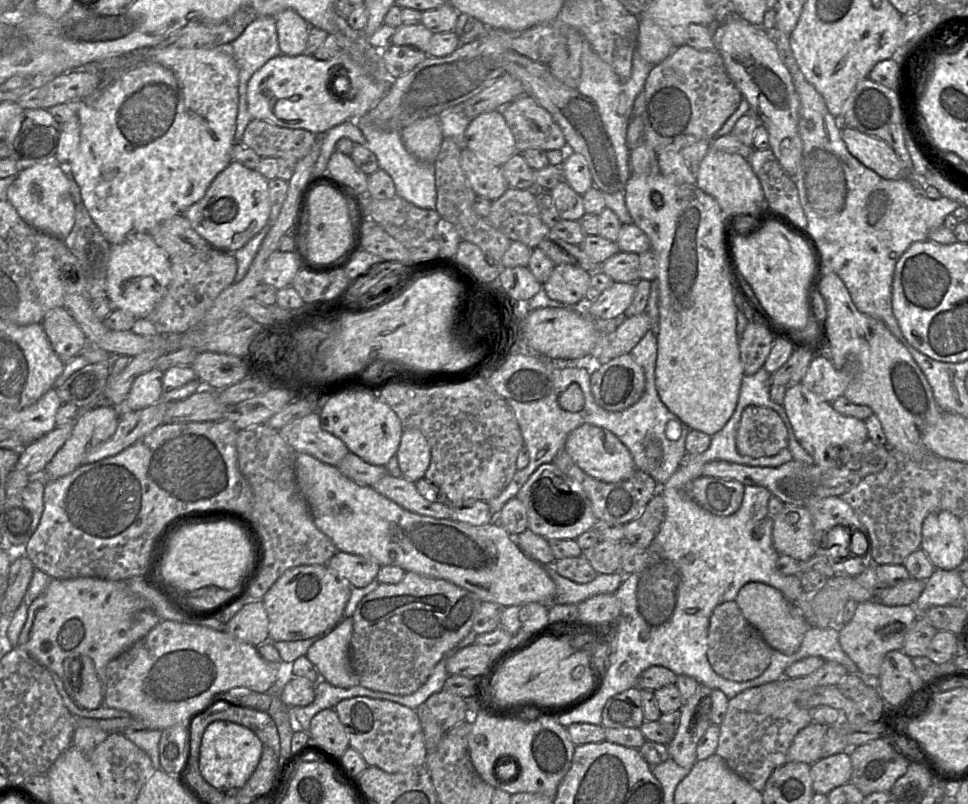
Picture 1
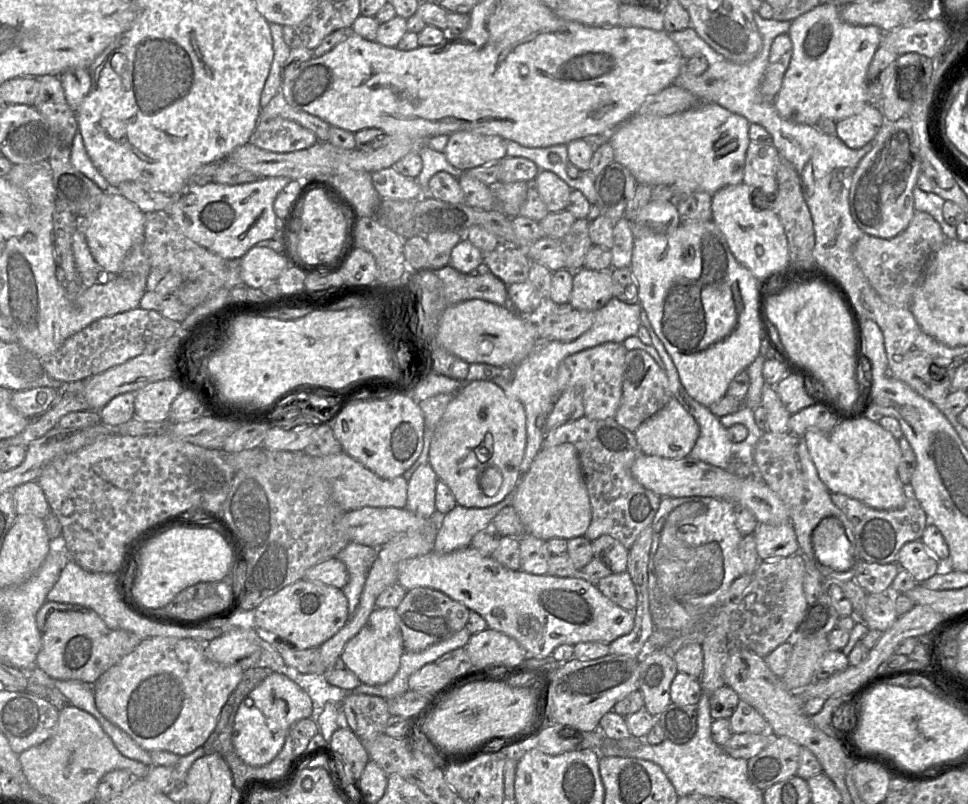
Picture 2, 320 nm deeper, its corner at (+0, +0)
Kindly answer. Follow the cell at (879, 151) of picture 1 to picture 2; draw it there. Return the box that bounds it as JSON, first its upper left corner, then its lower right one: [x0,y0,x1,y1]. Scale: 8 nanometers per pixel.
[836,104,882,149]

